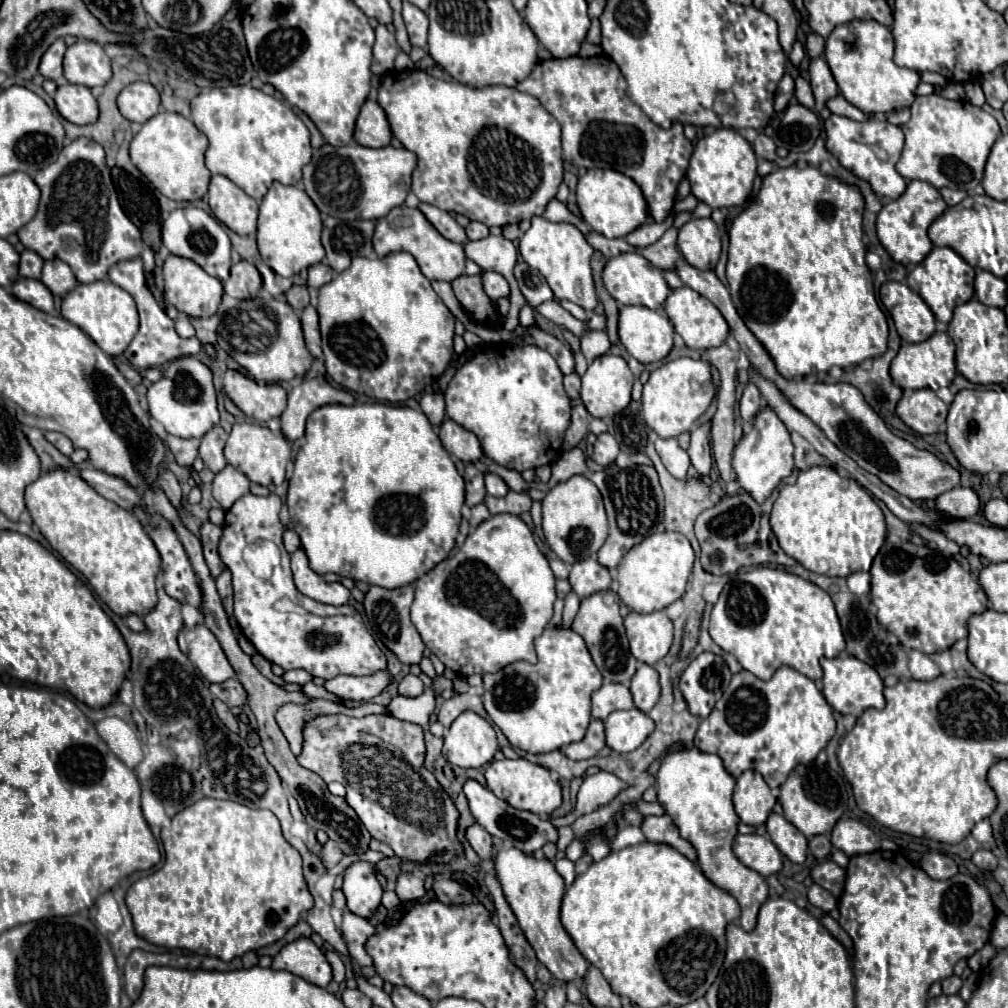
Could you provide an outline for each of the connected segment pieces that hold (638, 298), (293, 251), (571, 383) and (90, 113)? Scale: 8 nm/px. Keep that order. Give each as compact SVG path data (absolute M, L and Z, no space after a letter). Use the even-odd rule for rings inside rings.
M619 254L611 258L603 270L603 282L609 294L623 306L645 306L651 310L659 310L665 306L665 300L671 292L663 274L639 254Z
M275 182L263 196L259 206L257 244L263 260L285 278L295 276L325 258L325 250L321 246L321 214L301 186L285 186Z
M569 374L565 376L565 392L569 394L571 400L579 398L579 386L581 386L581 378L577 374Z
M63 84L55 92L55 106L59 114L73 124L93 124L99 118L99 106L87 86Z

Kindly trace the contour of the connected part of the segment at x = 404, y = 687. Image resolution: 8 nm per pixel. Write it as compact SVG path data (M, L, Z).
M413 674L406 675L398 685L398 694L405 696L419 696L423 693L424 684L421 679Z

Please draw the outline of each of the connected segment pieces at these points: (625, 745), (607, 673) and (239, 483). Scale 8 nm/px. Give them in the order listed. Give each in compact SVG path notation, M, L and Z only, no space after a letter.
M637 708L611 712L605 720L607 746L615 752L633 752L653 732L653 720Z
M605 590L599 594L593 594L589 598L581 600L581 608L575 616L575 622L571 626L577 634L583 636L593 662L597 664L599 672L609 682L627 684L635 672L637 672L637 658L629 652L629 640L623 630L623 618L619 614L619 596L613 590Z
M227 464L219 474L215 474L213 496L225 510L229 510L241 496L249 494L249 484L251 482L243 472Z

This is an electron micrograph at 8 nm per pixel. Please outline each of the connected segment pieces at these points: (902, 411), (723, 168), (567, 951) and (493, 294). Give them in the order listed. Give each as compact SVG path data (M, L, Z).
M913 390L907 392L897 406L897 416L919 434L935 434L945 426L947 406L943 400L931 390Z
M719 128L713 134L701 138L693 150L687 178L691 192L697 200L711 208L733 208L741 206L751 194L753 180L757 176L757 158L751 144L731 128Z
M509 848L495 854L495 870L505 892L505 898L525 934L529 944L533 946L537 960L553 974L561 984L583 980L589 970L589 962L579 954L571 936L565 932L559 920L559 906L565 892L563 878L555 872L553 862L547 858L527 856L521 850Z
M483 272L483 286L493 302L497 302L499 298L509 298L509 284L501 274Z

